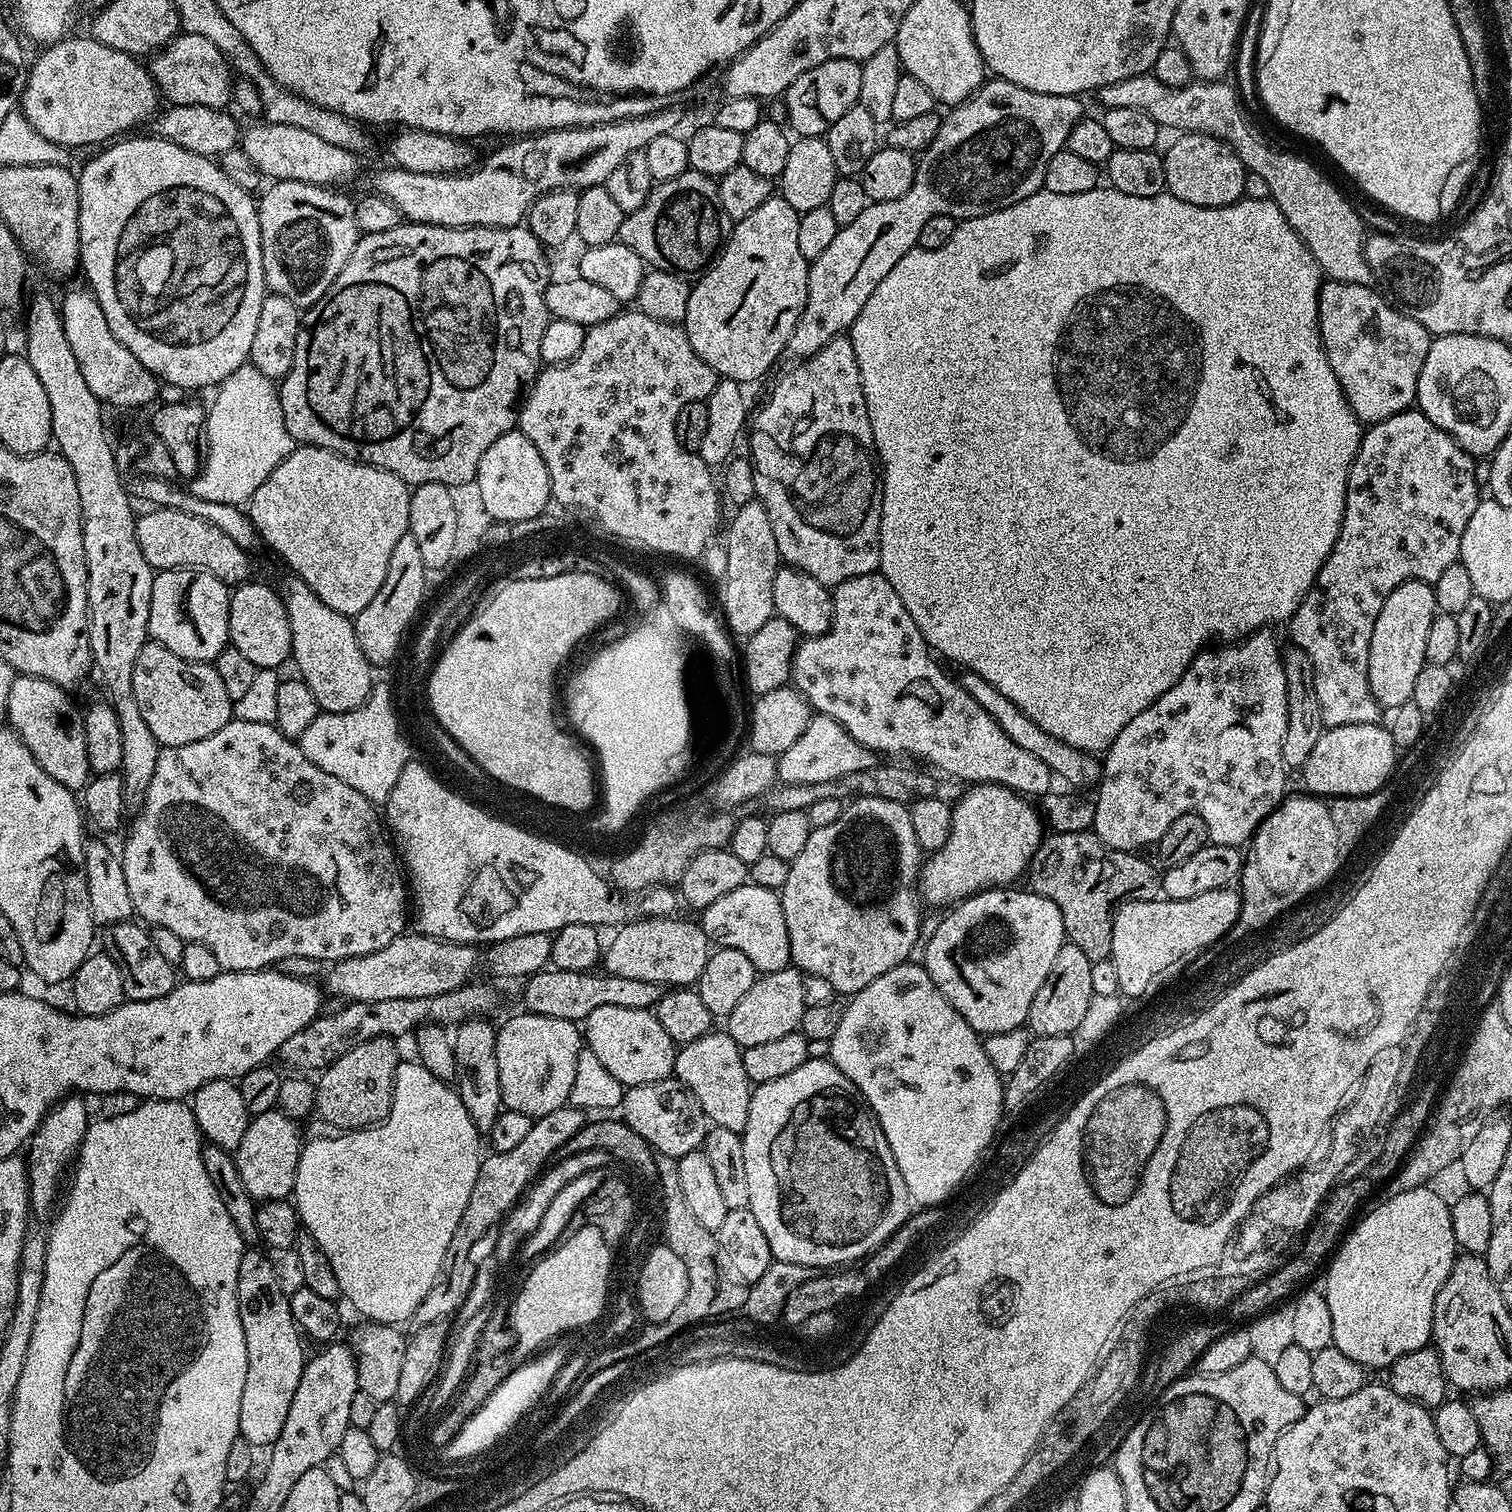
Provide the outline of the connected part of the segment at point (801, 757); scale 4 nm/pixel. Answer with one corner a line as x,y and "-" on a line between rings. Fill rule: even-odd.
813,715
806,730
777,759
777,777
785,785
830,782
844,775
866,770
878,764
877,753
871,752
852,738
833,716

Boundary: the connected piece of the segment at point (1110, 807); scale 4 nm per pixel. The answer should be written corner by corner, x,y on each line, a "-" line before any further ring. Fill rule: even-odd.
1268,630
1251,632
1248,636
1235,642
1225,643
1223,646
1205,647
1190,662
1190,666
1182,674
1182,678
1178,678
1178,682
1174,682
1174,686
1170,686
1170,690
1166,690
1166,694
1162,694
1150,706
1146,706
1146,710
1142,710
1142,714
1138,714
1138,718
1130,718
1130,722
1126,722
1126,726
1122,726
1122,730
1114,738
1114,742
1103,753
1102,771
1098,785
1100,797
1095,797
1094,800
1096,813
1092,828
1107,848
1113,848
1119,852
1136,852
1143,844
1155,845
1162,838
1162,834
1166,834
1170,812
1172,816
1197,812
1202,818
1202,822
1206,822
1206,830
1211,843
1240,848
1251,841
1256,827
1280,805
1280,801
1286,795
1286,789
1284,789
1286,765
1282,758
1280,743
1282,738
1286,738
1288,703
1286,702
1286,670
1282,659
1282,644
1279,644
1270,633
1271,631

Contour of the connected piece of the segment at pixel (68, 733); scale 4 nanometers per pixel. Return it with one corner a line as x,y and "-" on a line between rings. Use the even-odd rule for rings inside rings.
17,675
10,686
7,723
26,742
30,754
62,786
73,790
83,789
90,779
90,769
86,758
86,734
81,709
68,701
69,693
54,682
37,676

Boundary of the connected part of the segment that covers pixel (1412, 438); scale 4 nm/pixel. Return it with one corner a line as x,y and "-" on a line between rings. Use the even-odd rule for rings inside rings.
1419,410
1395,412
1390,418
1371,425
1361,435
1360,448
1352,459
1352,463
1348,465
1348,485
1344,495
1344,517
1338,534
1338,542
1334,542
1334,550
1330,550
1322,570
1318,570
1315,585
1308,591
1306,598
1302,598
1298,610
1292,615
1290,621
1290,627
1292,627
1291,643
1297,648
1306,650
1306,654
1312,663
1314,691
1318,693
1318,710
1322,710
1322,722
1325,728
1374,724
1381,719
1382,709
1376,699
1372,697
1370,678
1368,677
1370,634
1374,634
1374,622
1378,619
1378,610
1382,610
1382,602
1386,602
1388,595
1398,586
1402,586
1402,582
1410,582
1411,580
1435,582
1438,574
1442,574
1442,570
1446,570
1446,566
1459,561
1462,534
1466,534
1466,525
1470,522
1474,510
1482,499
1480,488
1476,485
1476,464
1477,461
1473,456
1453,436
1446,434
1446,430
1434,426
1434,422
1430,422
1430,418
1426,418
1423,412

